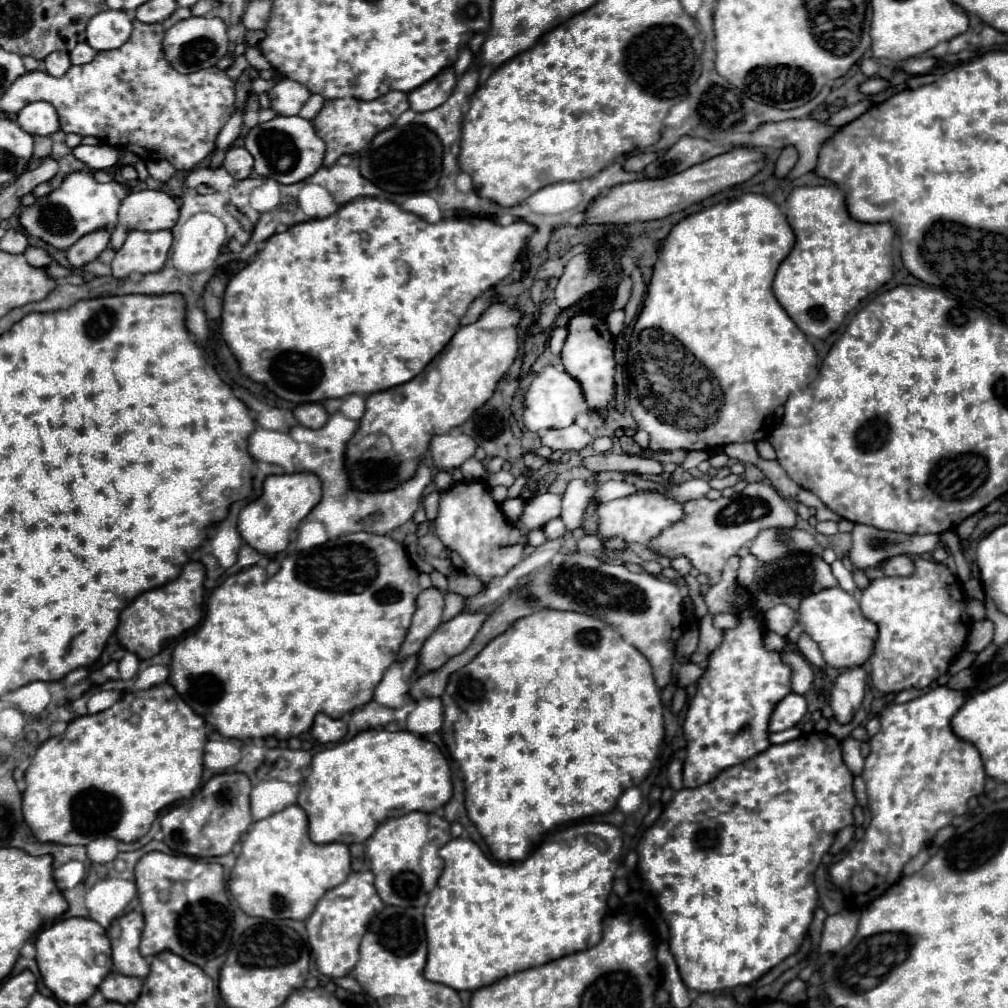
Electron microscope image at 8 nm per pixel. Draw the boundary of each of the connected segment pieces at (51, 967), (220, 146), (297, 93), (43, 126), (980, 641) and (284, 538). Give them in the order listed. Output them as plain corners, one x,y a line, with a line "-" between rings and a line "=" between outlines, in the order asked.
84,917
62,919
36,937
36,963
44,985
54,993
58,1001
70,1005
82,1005
92,997
102,979
112,969
110,941
102,925
=
236,111
236,113
230,117
230,121
224,125
224,129
220,131
220,135
218,135
218,139
216,139
216,151
212,153
212,159
210,159
210,165
212,165
212,167
222,165
226,151
230,149
230,145
234,143
234,139
240,135
240,131
242,131
242,113
=
282,79
278,83
272,85
272,89
268,91
270,97
270,107
278,113
278,115
298,115
302,105
308,101
310,91
306,91
306,87
302,87
300,83
294,83
292,79
=
36,101
18,113
18,125
30,135
52,135
60,129
56,109
50,103
=
982,619
972,625
966,649
980,653
992,641
992,637
994,637
994,623
990,619
=
292,473
292,475
270,475
264,481
264,491
260,499
252,501
246,509
240,511
238,531
244,541
260,553
274,555
288,547
290,529
294,531
298,523
320,503
322,499
322,481
314,473

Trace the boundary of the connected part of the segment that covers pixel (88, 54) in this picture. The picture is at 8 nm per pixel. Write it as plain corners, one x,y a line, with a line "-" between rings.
78,43
70,51
70,61
72,61
72,65
84,65
84,63
90,63
94,59
94,55
96,55
96,51
88,43

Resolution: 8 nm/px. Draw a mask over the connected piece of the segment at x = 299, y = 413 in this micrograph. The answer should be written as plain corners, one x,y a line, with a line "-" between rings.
306,403
306,405
298,405
294,411
294,417
300,425
310,427
310,429
318,429
322,427
322,423
326,423
328,415
324,411
324,407
320,403

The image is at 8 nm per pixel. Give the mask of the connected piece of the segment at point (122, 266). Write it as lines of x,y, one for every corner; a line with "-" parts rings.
130,231
112,259
112,275
126,279
130,273
162,271
172,247
172,231

